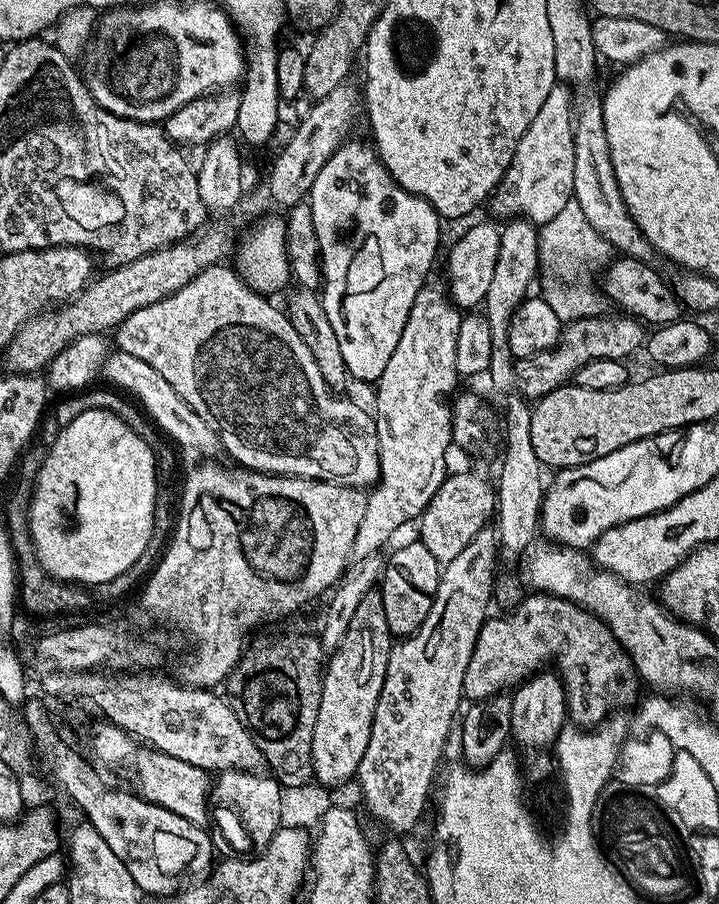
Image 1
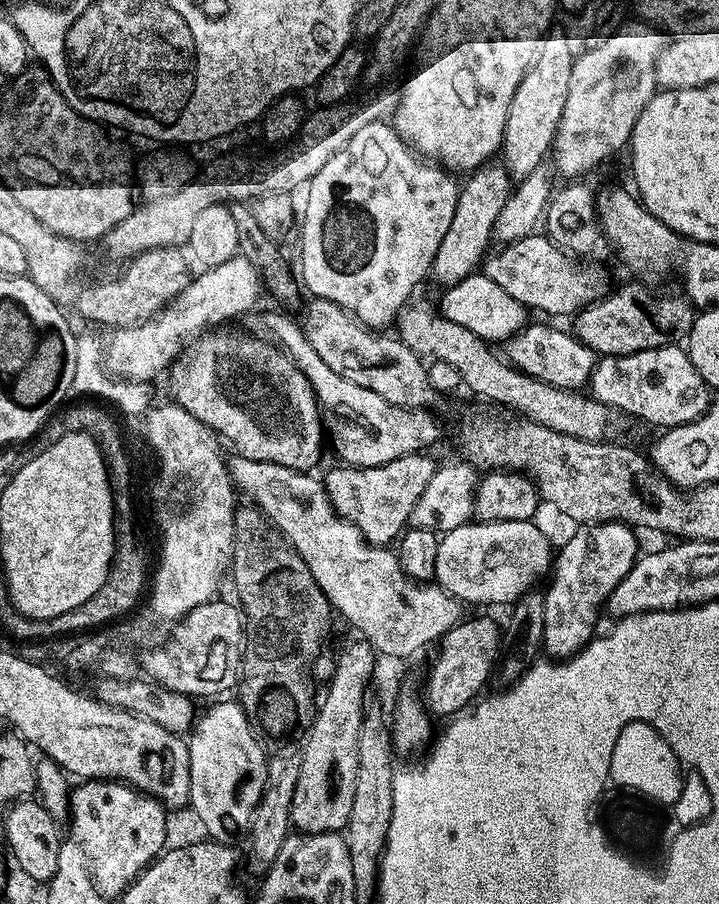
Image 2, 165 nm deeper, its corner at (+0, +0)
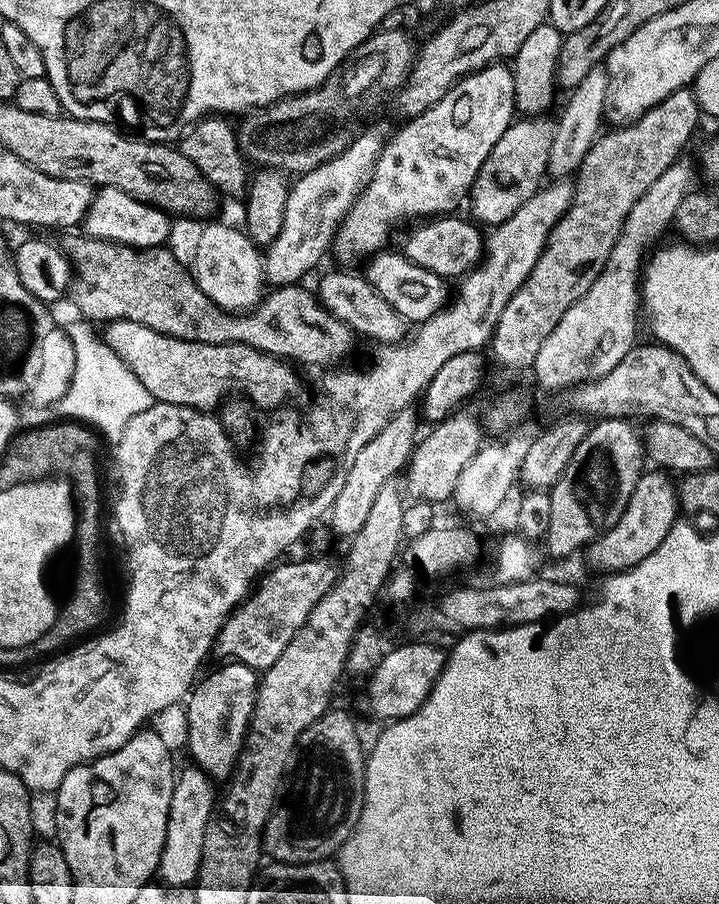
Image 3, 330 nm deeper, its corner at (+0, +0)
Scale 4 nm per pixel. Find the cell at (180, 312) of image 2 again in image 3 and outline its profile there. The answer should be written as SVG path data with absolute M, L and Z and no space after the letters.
M370 128L360 137L353 139L351 151L356 151L356 160L352 160L351 151L338 154L310 172L305 172L300 180L291 185L286 198L286 219L278 238L267 245L264 262L264 279L272 286L292 286L300 280L320 259L329 255L332 240L336 237L338 226L350 206L360 197L360 191L368 185L377 158L390 135L389 129Z

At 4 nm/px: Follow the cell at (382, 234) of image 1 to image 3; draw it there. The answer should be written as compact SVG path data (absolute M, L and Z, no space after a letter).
M497 62L464 76L433 108L427 108L422 114L411 117L397 133L389 135L376 160L368 185L360 191L360 197L344 215L336 237L332 240L330 252L333 257L336 255L336 260L340 263L337 265L360 266L377 252L385 251L389 247L388 235L391 234L392 227L403 220L415 221L417 218L435 218L455 213L459 209L456 207L463 200L465 203L469 199L472 184L478 178L478 170L482 170L482 162L486 162L490 150L494 150L498 143L498 138L506 134L517 112L512 69L507 63Z

